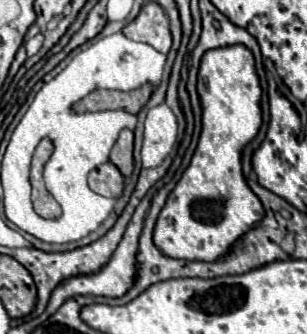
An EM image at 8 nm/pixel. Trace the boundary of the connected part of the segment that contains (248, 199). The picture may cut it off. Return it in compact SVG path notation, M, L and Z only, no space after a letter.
M243 45L207 51L201 59L197 89L203 107L199 145L159 213L153 241L167 257L211 263L227 257L231 247L265 215L259 197L245 183L241 167L241 153L261 127L261 87L251 51Z

